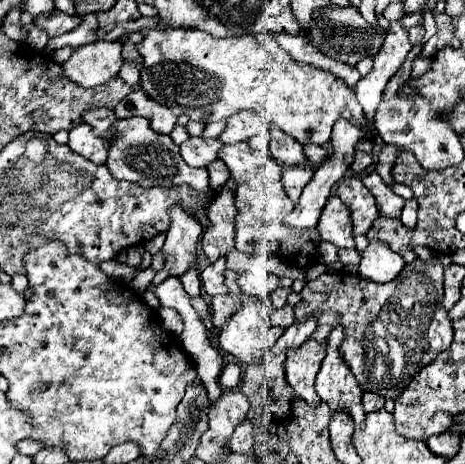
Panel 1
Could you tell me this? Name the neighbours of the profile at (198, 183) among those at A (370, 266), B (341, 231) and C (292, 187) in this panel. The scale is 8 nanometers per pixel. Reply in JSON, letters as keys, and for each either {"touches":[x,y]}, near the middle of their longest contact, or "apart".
{"A":"apart","B":"apart","C":"apart"}

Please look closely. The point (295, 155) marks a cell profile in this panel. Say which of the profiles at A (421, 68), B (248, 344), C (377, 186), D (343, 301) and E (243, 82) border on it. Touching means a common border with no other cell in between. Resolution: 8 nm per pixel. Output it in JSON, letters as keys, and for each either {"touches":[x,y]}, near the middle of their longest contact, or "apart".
{"A":"apart","B":"apart","C":"apart","D":"apart","E":{"touches":[287,133]}}

